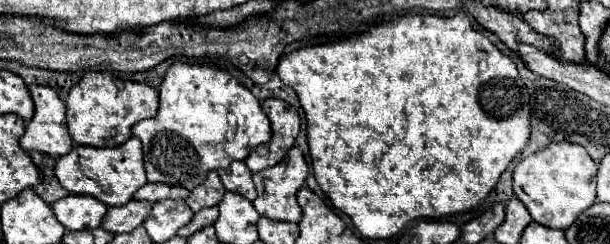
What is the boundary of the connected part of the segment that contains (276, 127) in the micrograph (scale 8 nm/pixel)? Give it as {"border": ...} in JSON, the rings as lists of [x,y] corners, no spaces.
{"border":[[[268,98],[262,102],[262,108],[266,112],[266,116],[270,118],[272,124],[272,138],[266,144],[266,154],[260,156],[256,150],[250,152],[250,156],[246,158],[246,166],[252,172],[260,172],[268,166],[276,166],[286,152],[294,146],[296,136],[300,132],[300,118],[296,108],[288,106],[284,100],[276,100],[276,98]]]}

